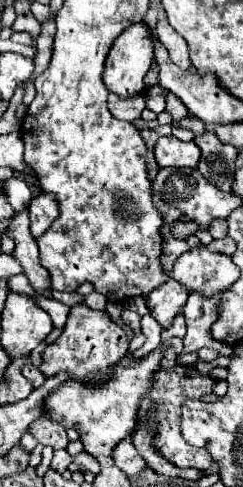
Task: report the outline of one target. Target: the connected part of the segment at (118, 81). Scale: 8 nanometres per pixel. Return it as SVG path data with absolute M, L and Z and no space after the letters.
M137 23L131 25L129 29L125 29L125 33L121 33L117 37L117 41L113 43L109 55L107 55L107 63L105 63L105 71L103 71L103 81L105 85L109 85L109 89L121 97L131 97L143 91L143 77L149 71L153 63L153 35L147 23Z

